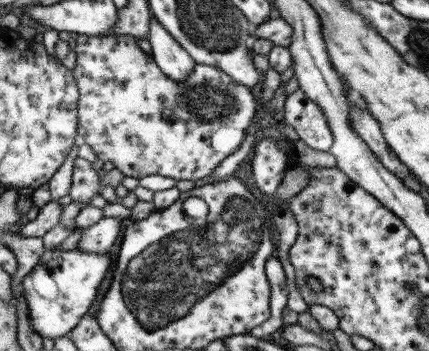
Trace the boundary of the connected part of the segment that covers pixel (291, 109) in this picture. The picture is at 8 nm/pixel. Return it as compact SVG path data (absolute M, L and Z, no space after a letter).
M301 89L293 90L283 99L283 122L293 127L297 138L310 149L327 152L332 146L328 118L321 107L313 103Z

